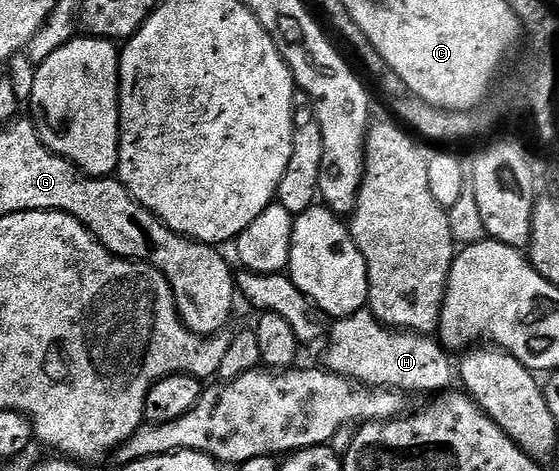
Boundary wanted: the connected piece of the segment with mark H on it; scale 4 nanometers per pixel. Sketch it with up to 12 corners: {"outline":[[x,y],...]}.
{"outline":[[368,309],[340,318],[326,366],[368,387],[426,395],[454,384],[430,336]]}

